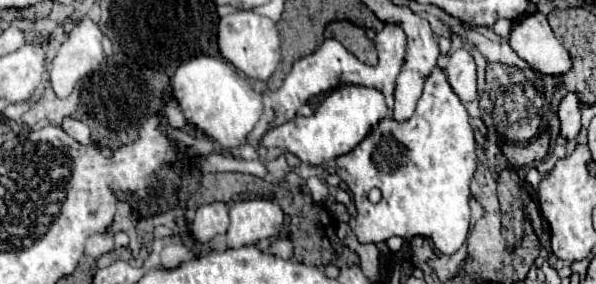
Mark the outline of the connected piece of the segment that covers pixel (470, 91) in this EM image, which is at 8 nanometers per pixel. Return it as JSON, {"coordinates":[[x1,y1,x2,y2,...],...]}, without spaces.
{"coordinates":[[460,48,452,52,450,62,446,66,446,76,452,90,464,104,476,100,476,64,468,50]]}

